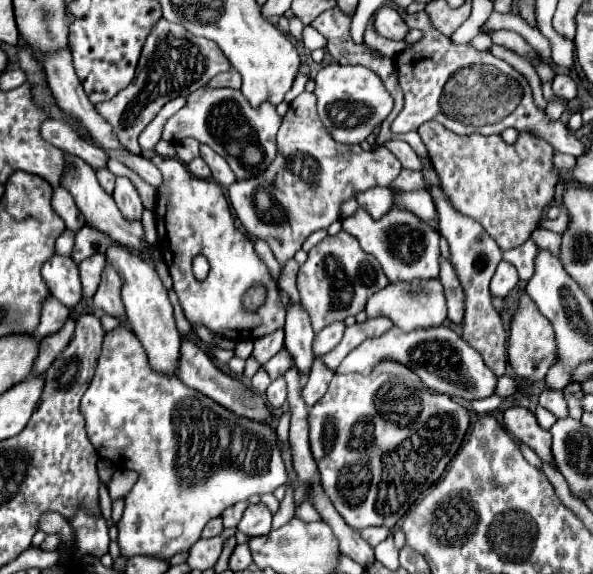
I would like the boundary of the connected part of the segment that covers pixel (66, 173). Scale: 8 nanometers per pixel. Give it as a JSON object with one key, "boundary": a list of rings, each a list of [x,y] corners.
{"boundary":[[[65,154],[63,158],[65,158],[65,170],[63,170],[63,176],[61,176],[61,186],[67,188],[71,192],[71,196],[75,198],[75,204],[81,210],[83,218],[85,218],[85,224],[95,228],[95,230],[105,232],[107,236],[111,236],[119,244],[127,244],[127,246],[133,246],[133,248],[147,246],[147,242],[143,240],[143,226],[141,226],[141,222],[127,222],[119,214],[119,208],[115,206],[113,198],[99,186],[97,178],[95,178],[95,170],[85,160],[81,160],[79,156]]]}

